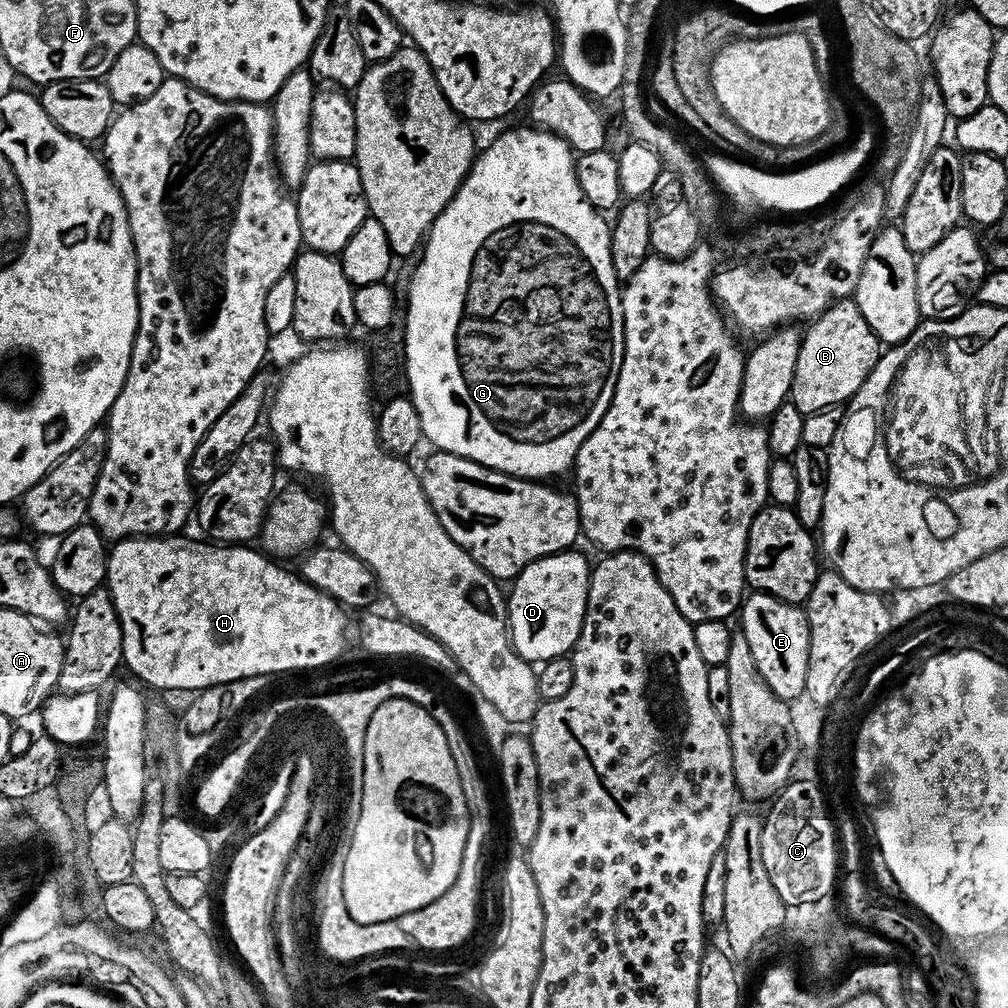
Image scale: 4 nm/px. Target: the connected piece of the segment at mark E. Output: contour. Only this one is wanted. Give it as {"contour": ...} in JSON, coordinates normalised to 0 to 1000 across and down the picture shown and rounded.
{"contour":[[[747,586],[735,598],[734,610],[736,619],[734,625],[740,629],[740,635],[747,646],[748,657],[752,660],[753,668],[766,685],[777,694],[786,696],[788,692],[799,688],[800,664],[803,660],[803,617],[801,608],[789,599],[782,599],[758,587]]]}

